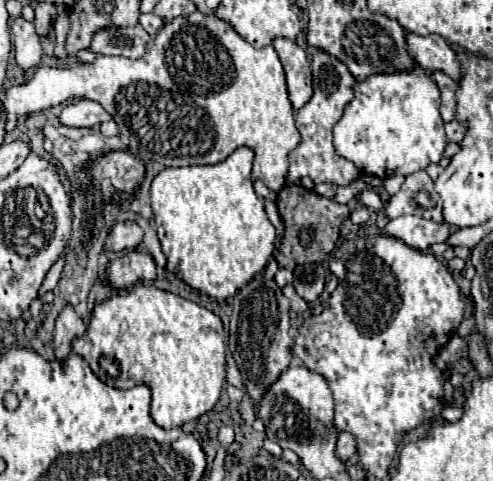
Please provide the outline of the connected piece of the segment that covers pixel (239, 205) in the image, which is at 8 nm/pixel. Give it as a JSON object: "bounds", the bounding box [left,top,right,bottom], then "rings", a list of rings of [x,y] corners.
{"bounds":[150,147,276,299],"rings":[[[248,147],[236,149],[228,159],[218,165],[202,167],[178,167],[160,171],[150,187],[152,209],[158,227],[158,239],[168,259],[166,269],[186,281],[192,289],[198,289],[214,299],[226,299],[242,289],[256,273],[260,273],[274,253],[276,229],[262,209],[262,199],[252,189],[252,159],[254,153]]]}

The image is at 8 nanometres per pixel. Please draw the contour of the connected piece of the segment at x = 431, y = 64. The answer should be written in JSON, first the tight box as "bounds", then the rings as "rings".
{"bounds":[408,33,462,83],"rings":[[[408,33],[408,49],[412,51],[420,67],[430,71],[442,71],[448,77],[452,77],[456,83],[460,83],[462,67],[458,63],[456,51],[440,35],[420,37],[416,33]]]}

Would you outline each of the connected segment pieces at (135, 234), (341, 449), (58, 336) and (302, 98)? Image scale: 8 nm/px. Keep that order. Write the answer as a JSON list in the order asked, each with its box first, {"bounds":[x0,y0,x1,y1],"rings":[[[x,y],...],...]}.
[{"bounds":[108,221,144,251],"rings":[[[136,221],[116,223],[108,235],[112,239],[112,251],[132,251],[142,243],[144,231]]]},{"bounds":[336,433,356,463],"rings":[[[340,433],[336,439],[336,457],[346,463],[354,453],[356,453],[356,441],[352,439],[352,435]]]},{"bounds":[54,305,86,361],"rings":[[[68,305],[56,319],[54,329],[54,353],[58,361],[64,361],[72,353],[72,339],[82,337],[86,331],[84,321],[76,315],[76,311]]]},{"bounds":[272,37,312,111],"rings":[[[276,37],[272,45],[284,65],[288,95],[294,105],[294,111],[298,111],[312,97],[312,67],[308,55],[302,47],[298,47],[294,41],[286,37]]]}]

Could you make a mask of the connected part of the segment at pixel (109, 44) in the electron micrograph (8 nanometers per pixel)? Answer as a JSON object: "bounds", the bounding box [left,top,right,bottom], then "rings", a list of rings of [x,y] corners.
{"bounds":[90,25,150,59],"rings":[[[142,25],[126,27],[126,29],[110,27],[94,35],[90,51],[102,55],[124,55],[130,59],[138,59],[144,55],[148,39],[150,35],[142,29]]]}

